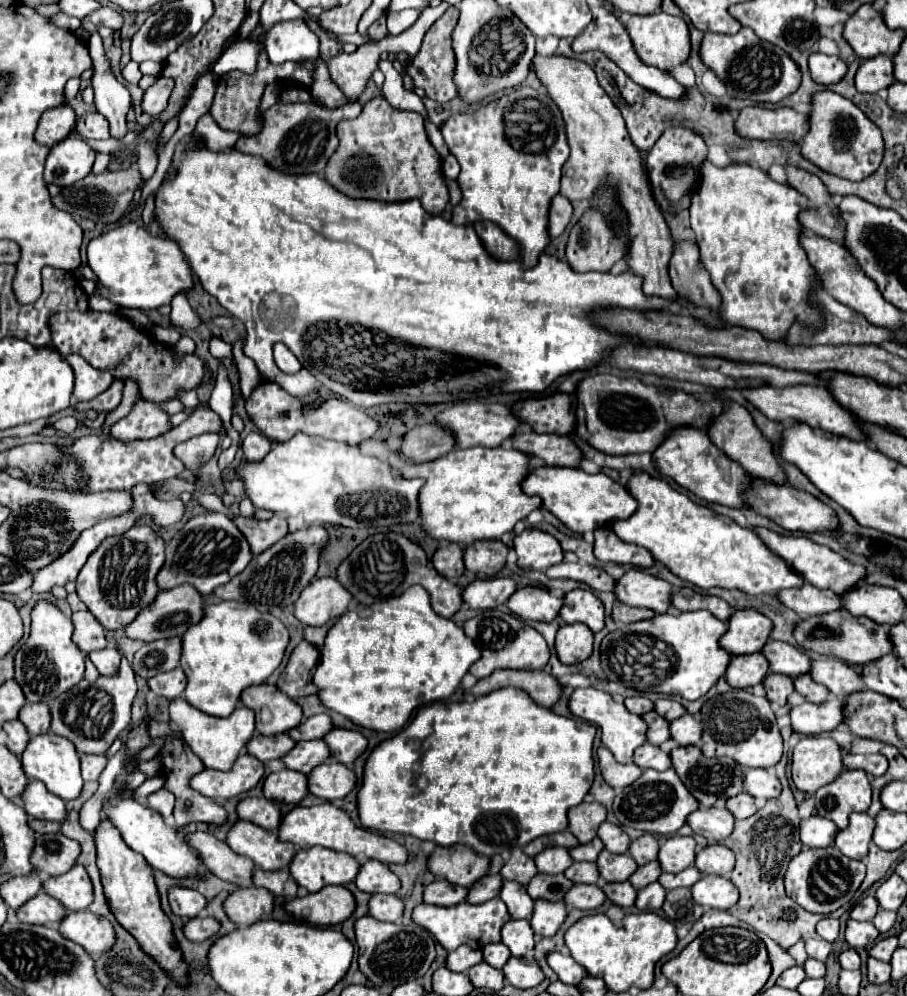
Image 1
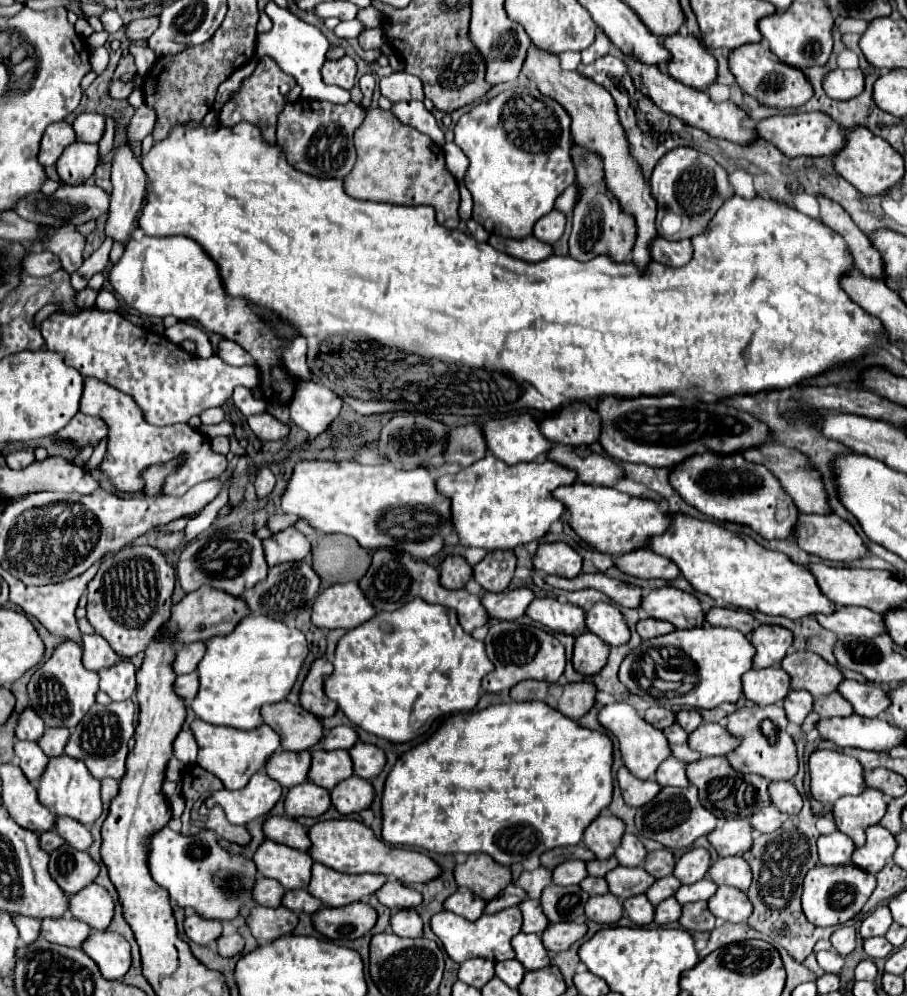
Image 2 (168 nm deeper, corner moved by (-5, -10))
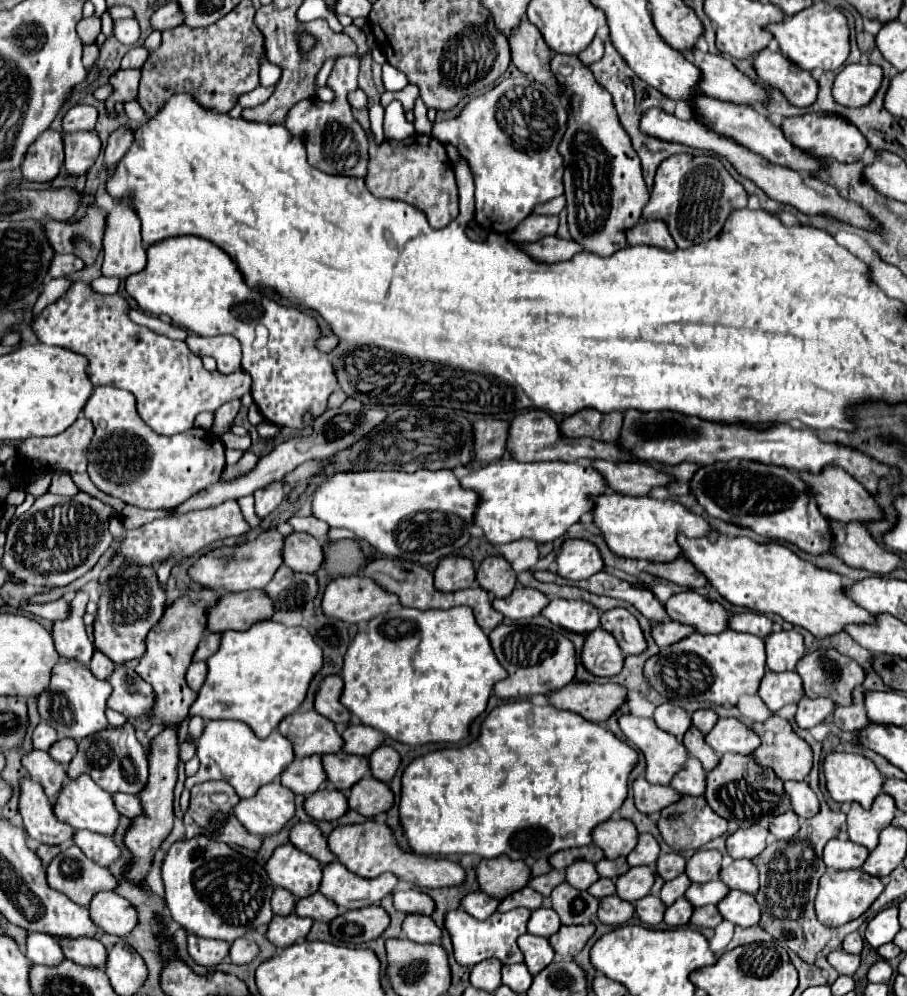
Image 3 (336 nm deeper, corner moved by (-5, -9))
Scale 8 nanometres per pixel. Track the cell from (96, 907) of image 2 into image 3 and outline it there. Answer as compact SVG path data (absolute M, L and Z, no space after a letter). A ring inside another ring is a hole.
M97 892L89 904L89 916L107 934L125 936L137 924L135 908L115 892Z

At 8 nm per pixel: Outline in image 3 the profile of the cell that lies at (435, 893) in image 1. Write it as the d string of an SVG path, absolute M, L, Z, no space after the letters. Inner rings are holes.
M471 892L471 894L463 896L463 900L461 900L461 908L477 920L489 918L497 910L497 906L499 906L499 900L487 896L485 892Z

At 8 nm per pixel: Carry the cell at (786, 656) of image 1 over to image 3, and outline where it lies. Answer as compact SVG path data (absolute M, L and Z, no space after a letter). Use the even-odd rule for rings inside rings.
M819 648L815 652L807 652L803 656L803 660L799 660L795 672L803 680L805 696L809 696L809 698L825 696L825 698L831 698L837 706L849 704L853 688L859 686L863 682L863 678L865 678L865 672L857 662L849 660L847 656L843 656L843 654L839 654L839 652L831 650L831 648Z

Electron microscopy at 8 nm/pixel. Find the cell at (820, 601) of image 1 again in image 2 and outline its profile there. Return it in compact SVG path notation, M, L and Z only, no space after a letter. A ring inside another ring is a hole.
M839 607L839 613L815 619L835 635L853 635L867 639L887 635L883 615L867 607Z

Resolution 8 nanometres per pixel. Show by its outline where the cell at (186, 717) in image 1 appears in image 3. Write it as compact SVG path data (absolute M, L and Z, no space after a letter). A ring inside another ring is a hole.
M237 720L207 722L197 742L197 756L201 760L201 768L195 775L186 778L184 787L191 789L201 782L225 780L235 788L239 798L251 798L259 786L273 782L295 758L291 742L277 730L271 732L271 736L267 738L257 738L247 724Z

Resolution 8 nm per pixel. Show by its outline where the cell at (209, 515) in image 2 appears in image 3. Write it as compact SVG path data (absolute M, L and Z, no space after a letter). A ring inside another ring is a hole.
M173 558L163 560L159 563L156 569L156 573L158 576L158 580L159 582L161 582L161 585L163 587L166 586L167 580L170 576L170 572L174 565L175 565L175 560Z

